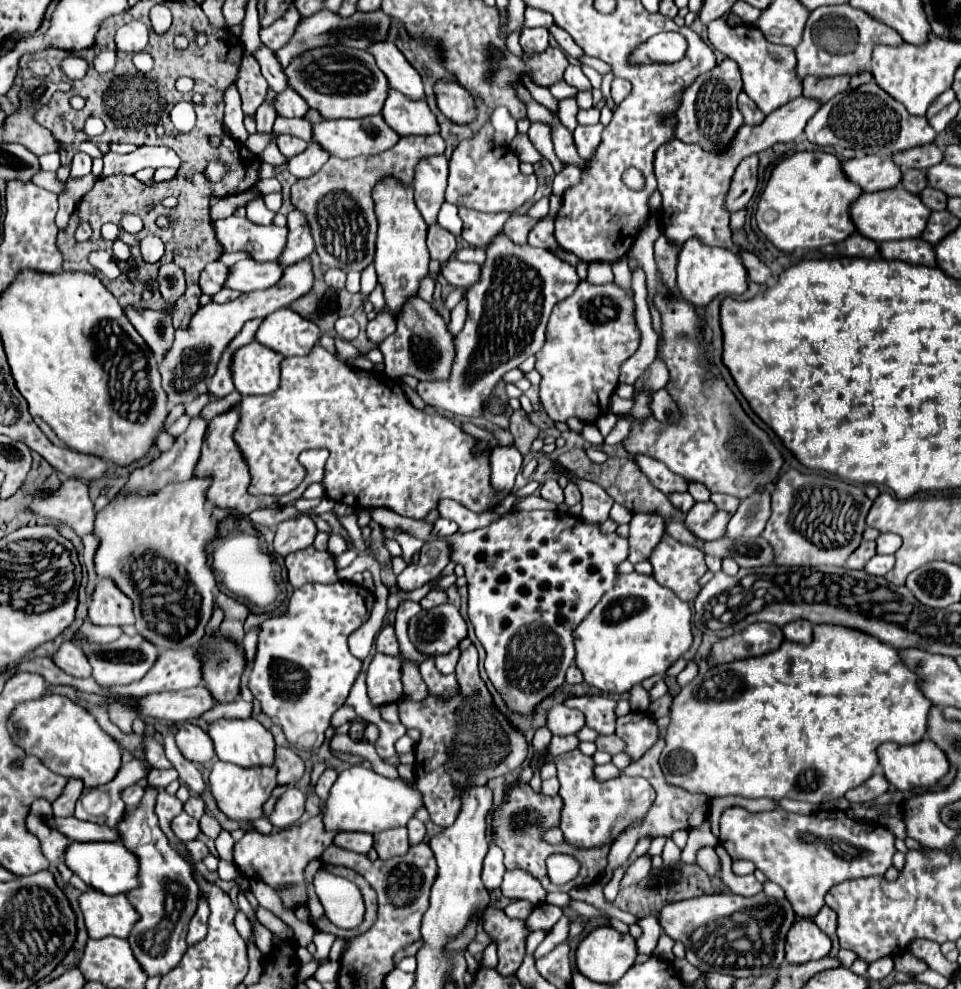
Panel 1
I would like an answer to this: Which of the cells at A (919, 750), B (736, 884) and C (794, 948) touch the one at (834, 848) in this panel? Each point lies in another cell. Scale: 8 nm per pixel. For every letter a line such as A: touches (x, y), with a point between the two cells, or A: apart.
A: apart
B: touches (725, 851)
C: touches (804, 918)

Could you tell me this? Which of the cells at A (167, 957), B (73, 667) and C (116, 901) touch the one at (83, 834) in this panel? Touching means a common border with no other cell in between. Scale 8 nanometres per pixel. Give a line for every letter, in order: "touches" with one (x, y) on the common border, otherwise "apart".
A: touches (120, 833)
B: apart
C: apart

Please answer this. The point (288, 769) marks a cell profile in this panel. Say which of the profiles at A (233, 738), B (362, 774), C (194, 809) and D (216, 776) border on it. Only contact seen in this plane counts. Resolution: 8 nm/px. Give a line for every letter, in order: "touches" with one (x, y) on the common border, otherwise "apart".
A: touches (274, 755)
B: apart
C: apart
D: touches (276, 774)

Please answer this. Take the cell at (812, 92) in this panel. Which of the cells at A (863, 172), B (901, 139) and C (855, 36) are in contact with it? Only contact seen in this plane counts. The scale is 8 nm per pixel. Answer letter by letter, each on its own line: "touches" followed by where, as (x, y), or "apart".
A: apart
B: touches (833, 98)
C: touches (826, 77)

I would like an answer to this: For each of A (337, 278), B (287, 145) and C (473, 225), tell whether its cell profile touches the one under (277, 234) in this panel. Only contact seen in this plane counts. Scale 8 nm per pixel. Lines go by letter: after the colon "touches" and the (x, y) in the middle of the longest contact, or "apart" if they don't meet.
A: apart
B: apart
C: apart

